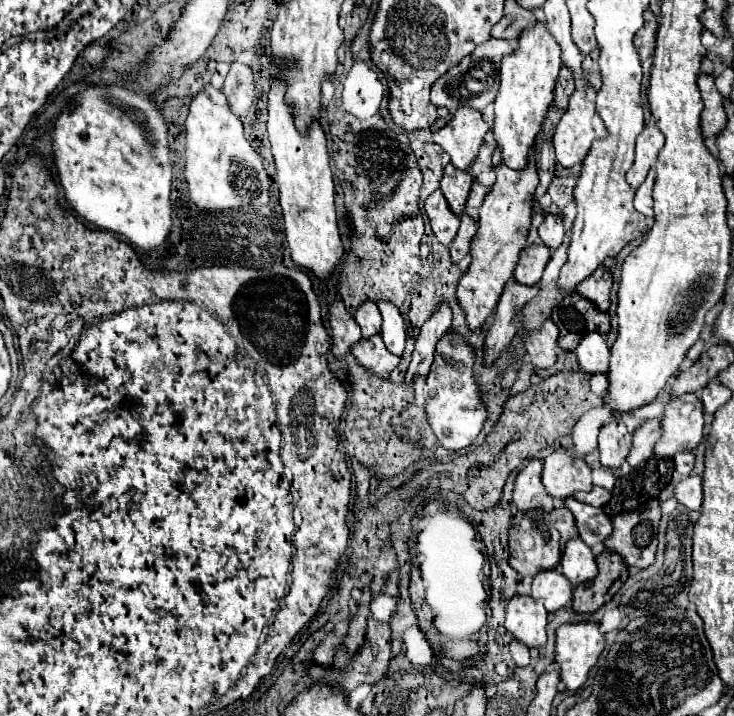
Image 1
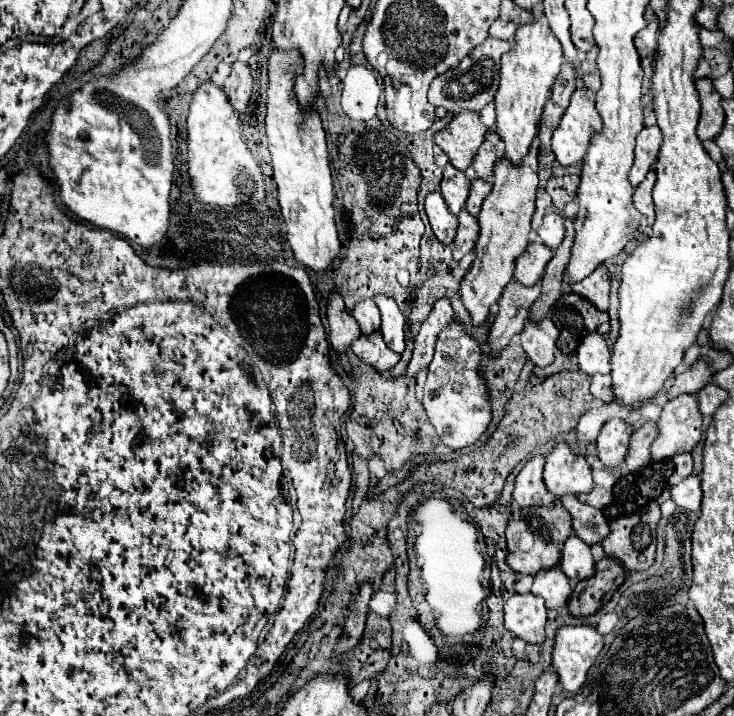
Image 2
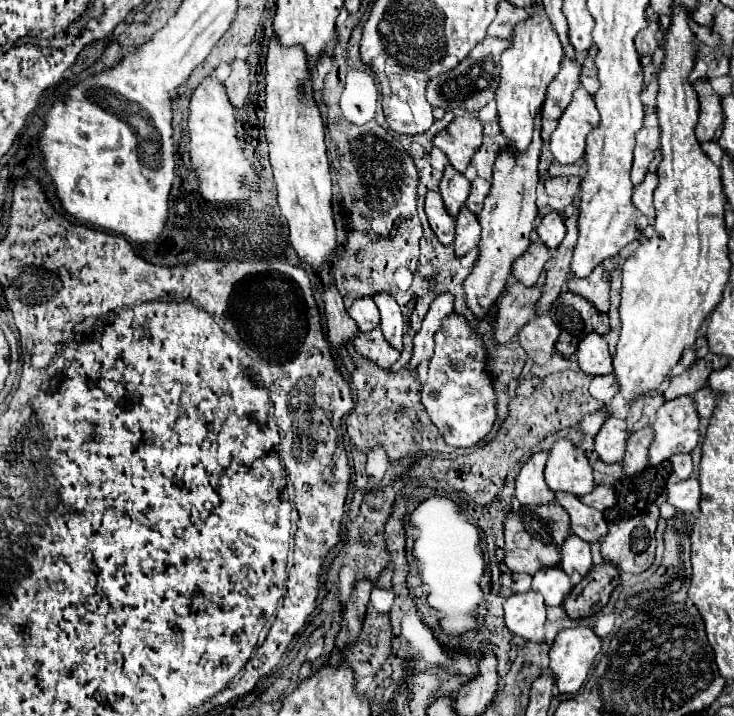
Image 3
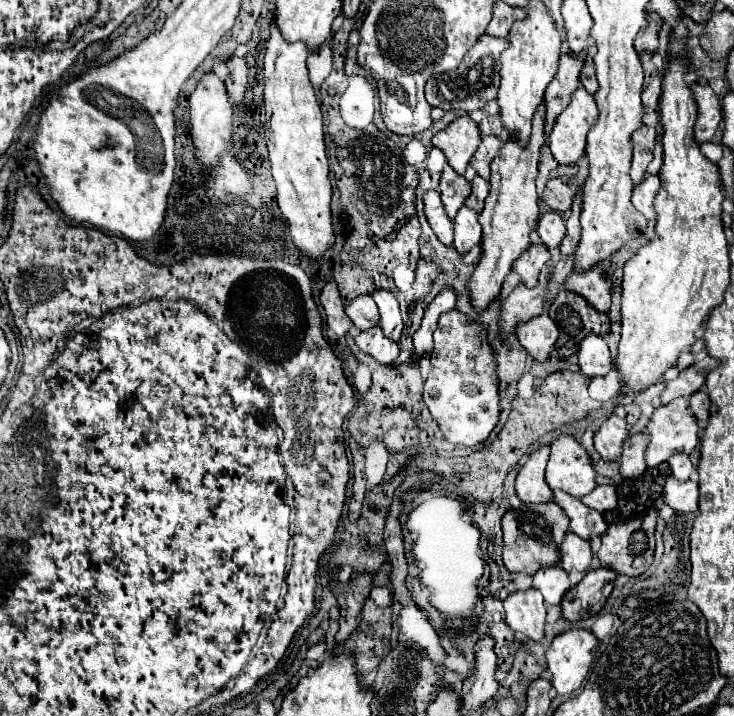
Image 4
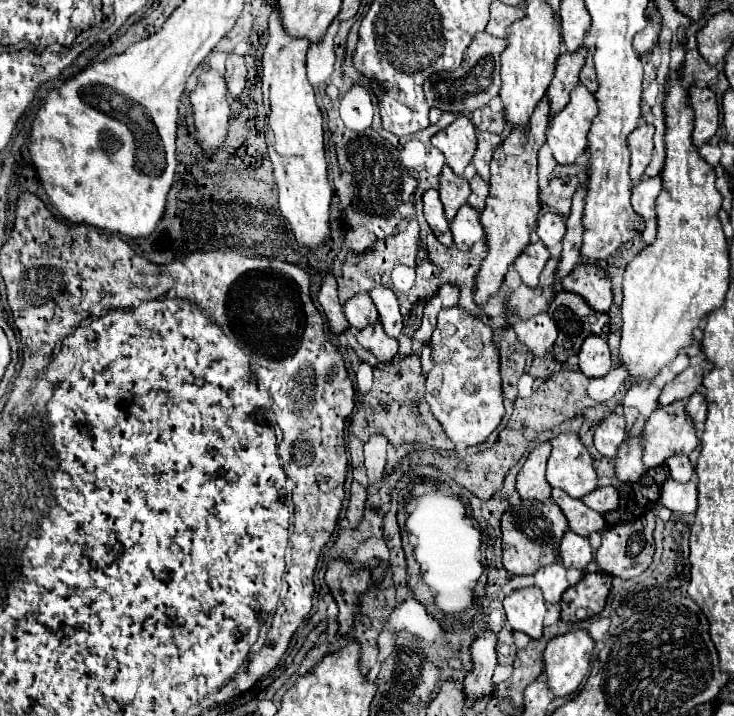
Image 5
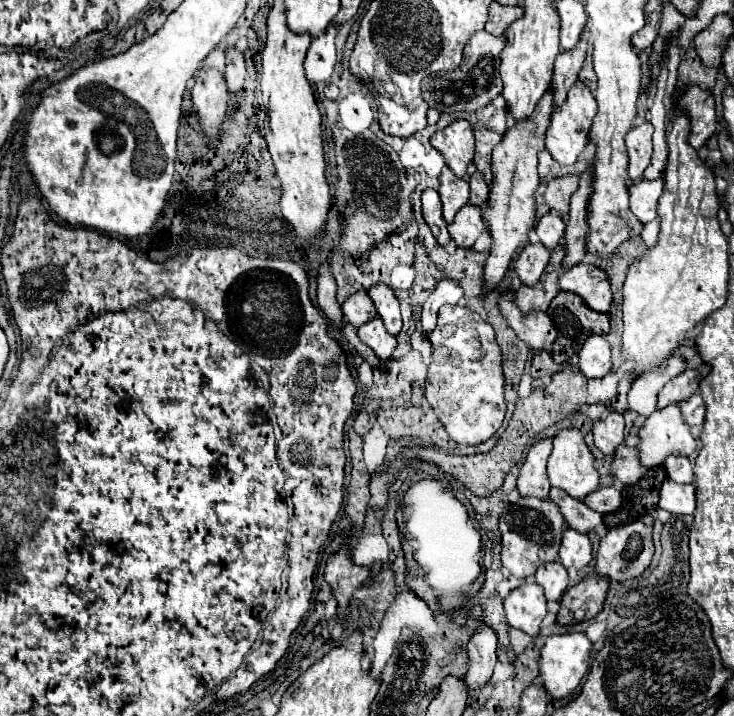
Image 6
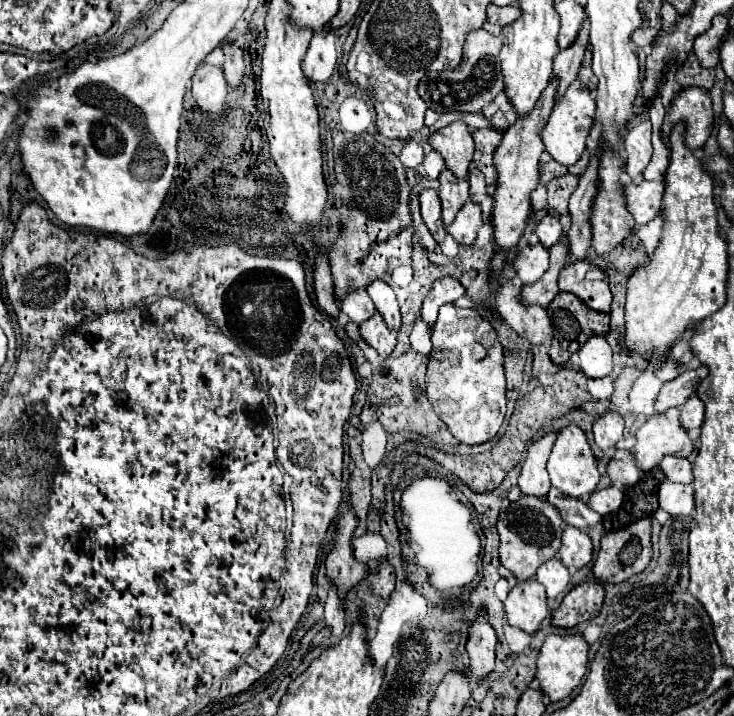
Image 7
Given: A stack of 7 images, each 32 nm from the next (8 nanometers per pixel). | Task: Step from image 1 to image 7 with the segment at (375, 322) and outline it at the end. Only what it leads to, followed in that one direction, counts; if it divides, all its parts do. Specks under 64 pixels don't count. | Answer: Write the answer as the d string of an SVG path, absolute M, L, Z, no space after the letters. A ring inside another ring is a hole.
M364 288L350 290L344 296L344 300L340 302L340 310L346 312L350 316L350 320L356 324L362 324L364 320L368 320L368 316L372 316L376 312L372 298L368 296L368 292Z

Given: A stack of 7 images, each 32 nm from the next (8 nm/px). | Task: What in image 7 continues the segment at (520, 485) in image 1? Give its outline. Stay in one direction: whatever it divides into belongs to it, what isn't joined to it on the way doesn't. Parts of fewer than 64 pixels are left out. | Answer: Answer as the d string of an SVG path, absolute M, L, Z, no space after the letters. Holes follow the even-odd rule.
M558 432L544 434L528 448L528 456L522 464L522 472L520 472L520 478L518 478L518 486L520 486L522 494L546 498L546 494L550 490L546 460L548 460L550 450L556 442L556 436L558 436Z

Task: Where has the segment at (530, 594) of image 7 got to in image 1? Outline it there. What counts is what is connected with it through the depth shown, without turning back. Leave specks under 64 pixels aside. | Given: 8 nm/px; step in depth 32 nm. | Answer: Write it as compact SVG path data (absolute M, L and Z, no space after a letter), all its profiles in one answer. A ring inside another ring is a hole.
M516 594L506 604L506 630L526 646L542 646L546 642L546 616L540 600Z

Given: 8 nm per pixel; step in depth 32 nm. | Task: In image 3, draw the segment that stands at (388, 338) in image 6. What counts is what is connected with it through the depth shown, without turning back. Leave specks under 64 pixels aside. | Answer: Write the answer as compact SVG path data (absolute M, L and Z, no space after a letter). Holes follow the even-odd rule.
M374 328L372 332L360 332L354 338L354 346L362 356L374 360L382 368L390 368L400 356L400 352L392 348L388 340L384 340L380 328Z

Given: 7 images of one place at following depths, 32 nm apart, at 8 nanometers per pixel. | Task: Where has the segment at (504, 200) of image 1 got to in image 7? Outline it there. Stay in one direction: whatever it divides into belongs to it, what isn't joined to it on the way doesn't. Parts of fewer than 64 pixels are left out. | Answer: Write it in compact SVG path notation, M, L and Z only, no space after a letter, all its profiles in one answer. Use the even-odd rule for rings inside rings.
M556 76L548 82L548 88L544 90L544 96L536 102L536 108L528 112L528 116L518 116L518 120L504 132L502 144L496 150L496 170L498 170L498 188L494 192L494 210L492 210L492 224L494 224L494 242L498 246L498 254L492 260L494 272L500 272L500 268L506 262L506 252L516 248L520 244L520 238L524 238L524 228L530 214L530 192L538 186L538 160L544 152L544 144L540 138L540 128L544 126L554 100L556 100Z

